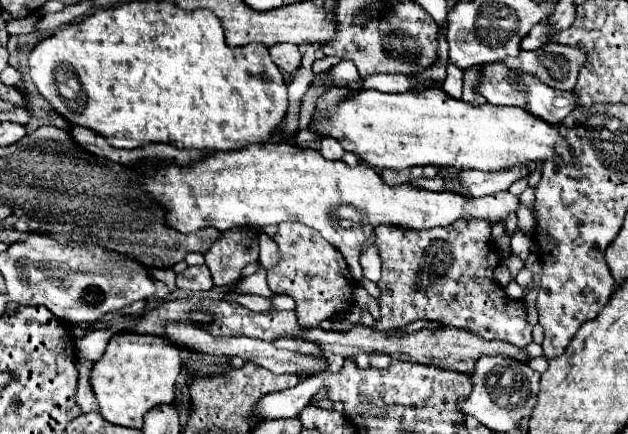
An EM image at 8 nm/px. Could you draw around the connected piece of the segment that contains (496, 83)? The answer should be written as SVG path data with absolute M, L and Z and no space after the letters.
M504 63L486 65L484 71L482 71L480 85L476 89L492 105L514 105L514 107L522 107L522 109L530 111L532 115L548 121L550 125L560 125L562 119L566 115L570 115L574 111L574 107L578 105L578 95L574 91L554 91L548 85L542 85L540 81L534 81L534 77L526 77L526 75L520 77L520 73L514 73L514 71L506 69Z

